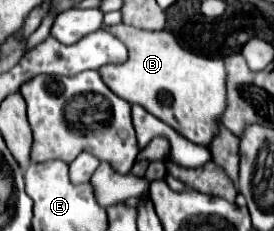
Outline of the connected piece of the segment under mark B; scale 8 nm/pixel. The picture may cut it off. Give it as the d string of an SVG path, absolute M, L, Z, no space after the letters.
M117 25L105 29L117 33L117 37L121 37L125 45L129 45L129 61L125 61L123 65L105 65L99 69L105 85L121 99L143 105L151 115L173 127L185 139L209 147L211 141L219 135L221 117L227 109L227 69L223 65L223 59L201 57L187 51L185 47L179 45L179 41L171 31L145 31L145 29L135 29L131 25Z

